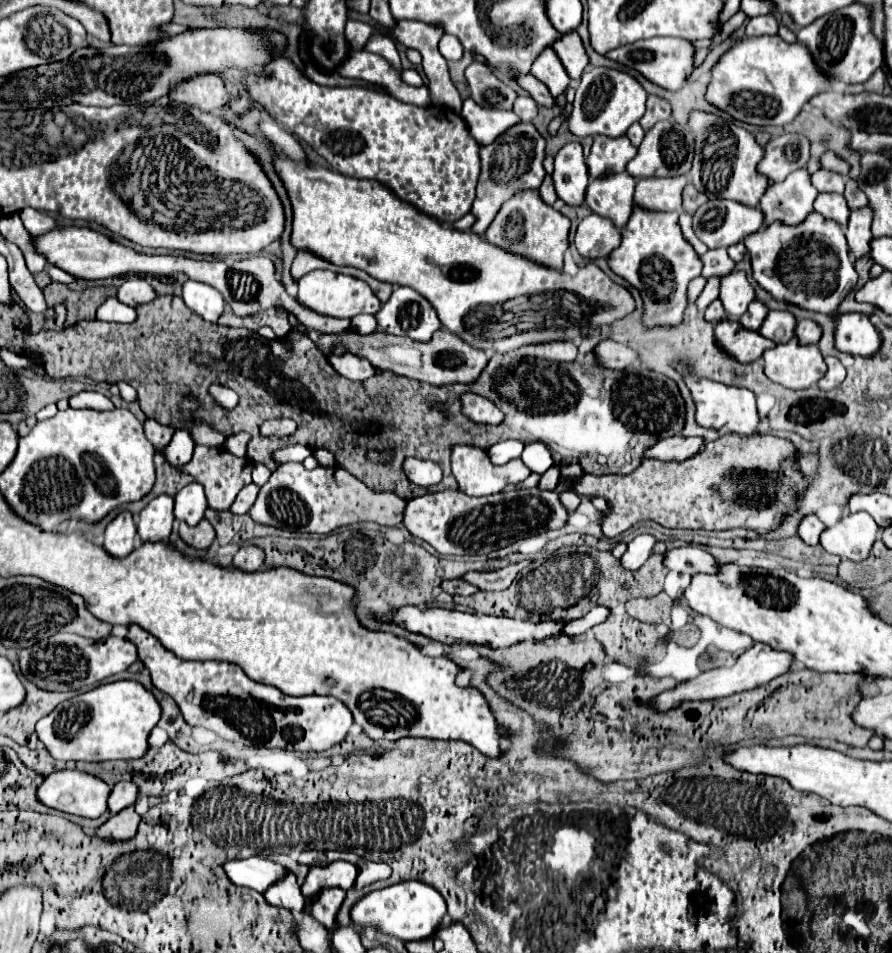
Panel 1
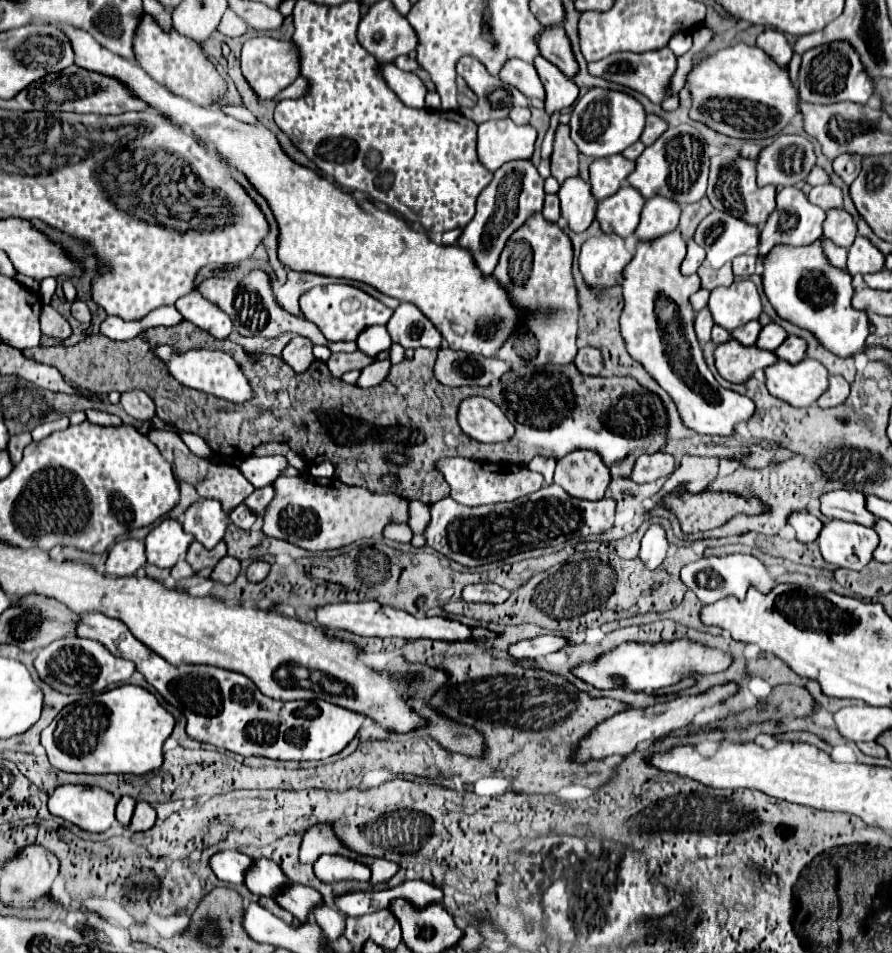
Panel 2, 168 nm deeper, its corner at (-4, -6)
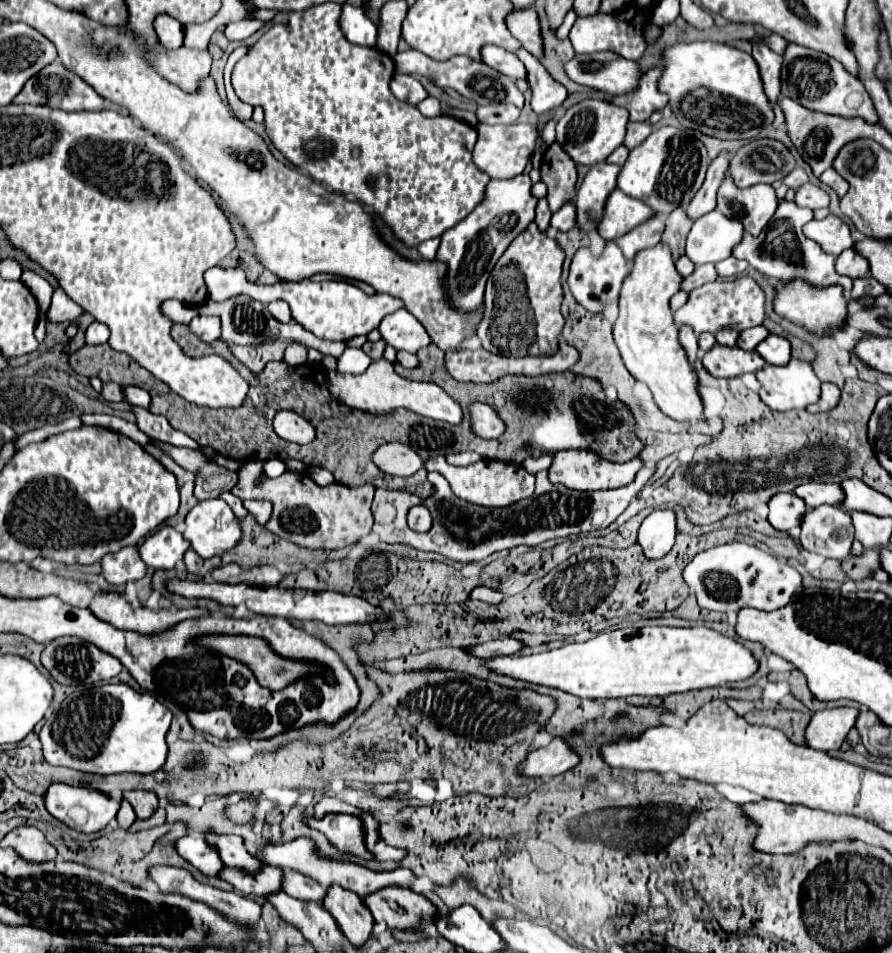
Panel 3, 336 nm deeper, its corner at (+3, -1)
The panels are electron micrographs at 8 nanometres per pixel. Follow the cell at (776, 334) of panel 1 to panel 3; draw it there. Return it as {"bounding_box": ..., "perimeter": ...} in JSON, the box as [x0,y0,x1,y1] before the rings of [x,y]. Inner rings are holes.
{"bounding_box":[737,325,769,351],"perimeter":[[[763,325],[745,329],[745,331],[741,331],[739,337],[737,337],[737,347],[745,349],[745,351],[753,351],[767,335],[769,335],[769,331],[767,331]]]}

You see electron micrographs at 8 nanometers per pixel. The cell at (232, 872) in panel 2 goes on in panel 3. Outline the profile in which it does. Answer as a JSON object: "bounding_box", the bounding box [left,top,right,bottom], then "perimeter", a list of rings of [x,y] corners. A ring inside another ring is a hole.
{"bounding_box":[175,835,223,877],"perimeter":[[[185,835],[175,841],[175,849],[185,861],[197,867],[203,875],[215,877],[223,869],[217,851],[205,843],[203,835]]]}

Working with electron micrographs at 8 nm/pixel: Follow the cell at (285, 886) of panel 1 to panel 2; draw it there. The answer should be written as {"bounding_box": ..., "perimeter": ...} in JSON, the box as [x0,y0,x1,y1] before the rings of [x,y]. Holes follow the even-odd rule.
{"bounding_box":[246,858,290,898],"perimeter":[[[266,858],[256,860],[254,866],[246,872],[246,888],[258,896],[276,898],[276,894],[280,894],[280,890],[284,890],[284,886],[288,884],[290,880],[282,872],[282,868],[276,862]]]}

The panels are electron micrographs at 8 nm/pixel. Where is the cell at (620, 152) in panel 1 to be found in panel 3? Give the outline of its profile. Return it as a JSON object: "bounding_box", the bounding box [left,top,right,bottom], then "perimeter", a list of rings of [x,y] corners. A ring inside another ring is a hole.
{"bounding_box":[575,163,621,233],"perimeter":[[[597,163],[585,175],[585,179],[577,191],[577,199],[575,199],[577,227],[583,233],[597,229],[597,225],[601,223],[601,215],[605,211],[605,201],[611,195],[611,191],[617,187],[619,171],[621,171],[619,165]]]}

